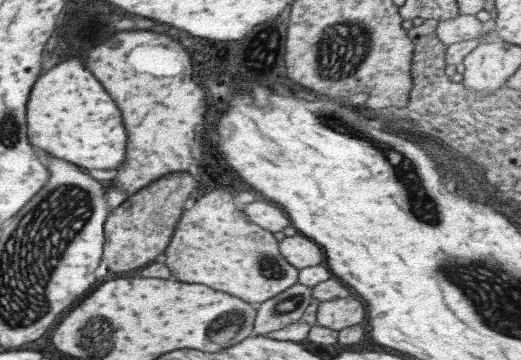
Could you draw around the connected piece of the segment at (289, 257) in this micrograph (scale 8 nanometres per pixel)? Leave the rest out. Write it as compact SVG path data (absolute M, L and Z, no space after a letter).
M302 234L284 237L279 241L279 249L282 256L298 270L324 263L325 254L321 246Z

